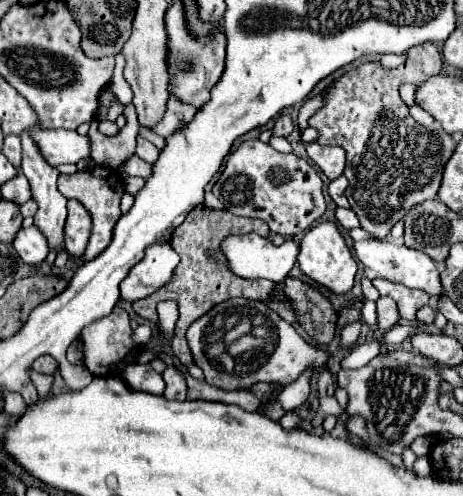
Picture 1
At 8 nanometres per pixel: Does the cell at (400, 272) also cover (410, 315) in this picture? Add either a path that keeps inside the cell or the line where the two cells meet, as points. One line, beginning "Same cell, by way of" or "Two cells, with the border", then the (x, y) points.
Two cells, with the border (372, 281), (376, 278), (383, 278), (384, 280), (389, 280), (390, 282), (403, 284), (408, 288), (425, 290), (431, 296), (432, 301)

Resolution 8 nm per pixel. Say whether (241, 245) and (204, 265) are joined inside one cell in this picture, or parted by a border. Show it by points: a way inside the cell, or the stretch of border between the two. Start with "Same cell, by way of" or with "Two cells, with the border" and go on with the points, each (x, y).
Two cells, with the border (225, 255), (228, 259), (230, 270), (232, 270), (234, 274), (237, 274), (242, 278), (266, 279), (271, 280), (275, 283)

